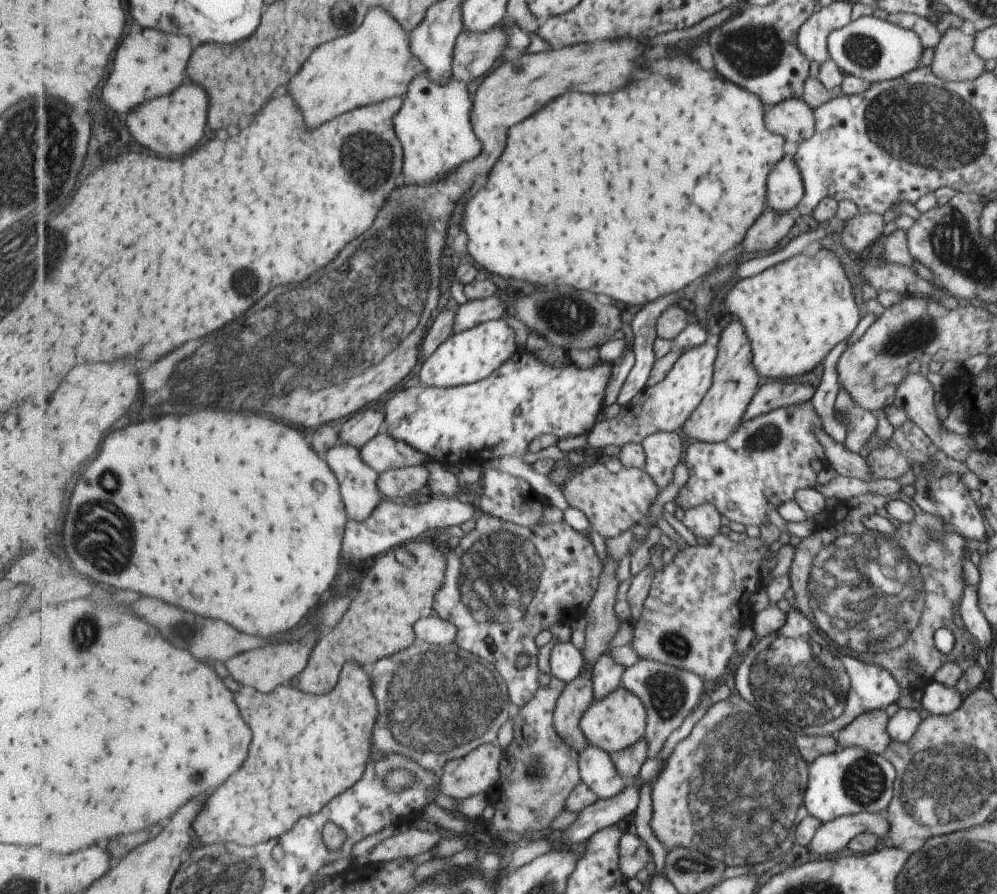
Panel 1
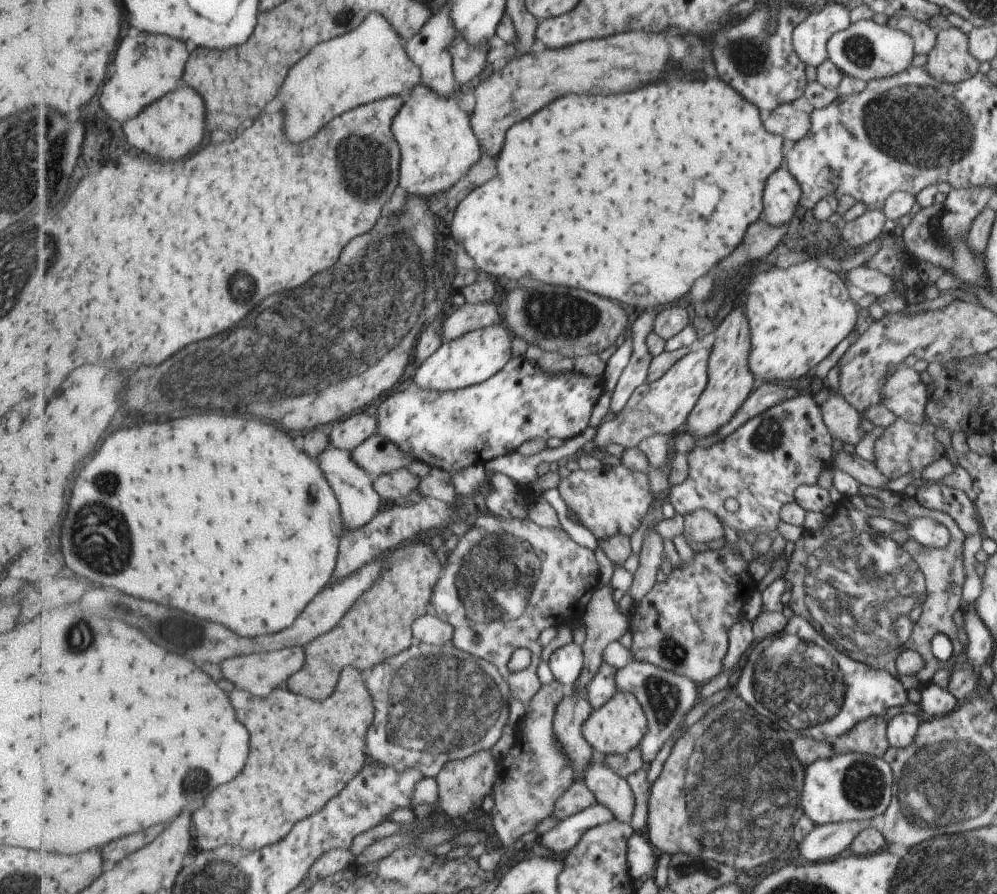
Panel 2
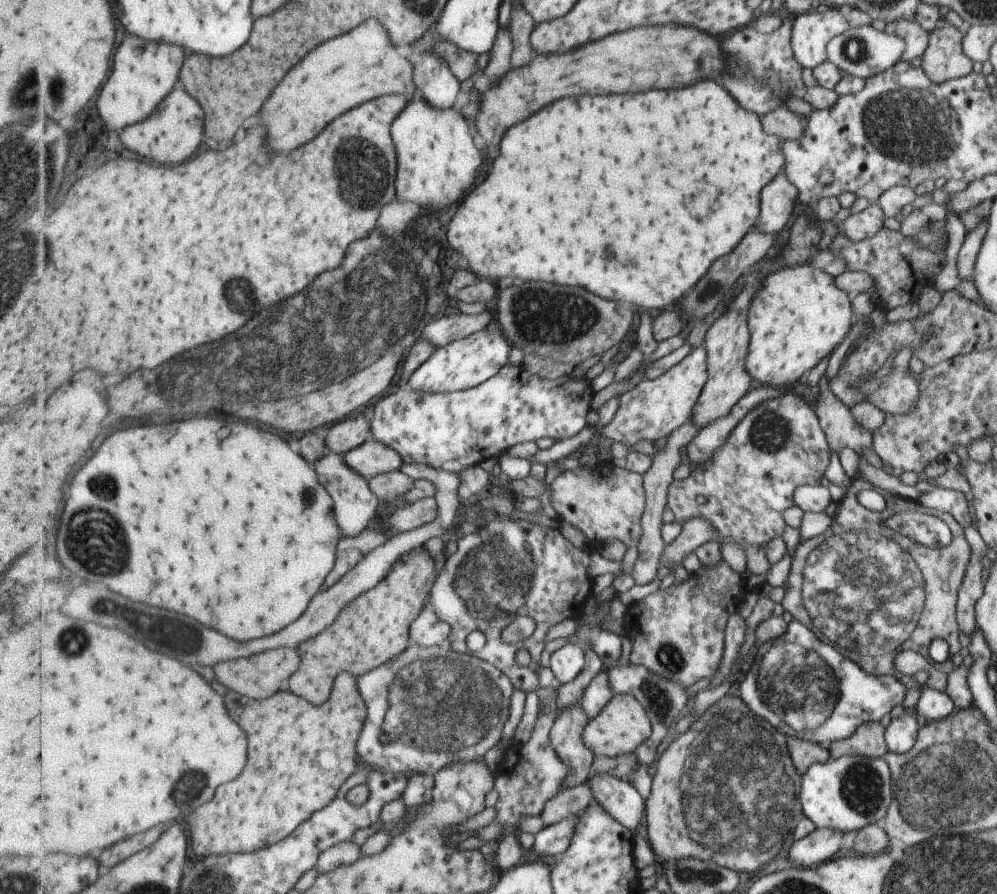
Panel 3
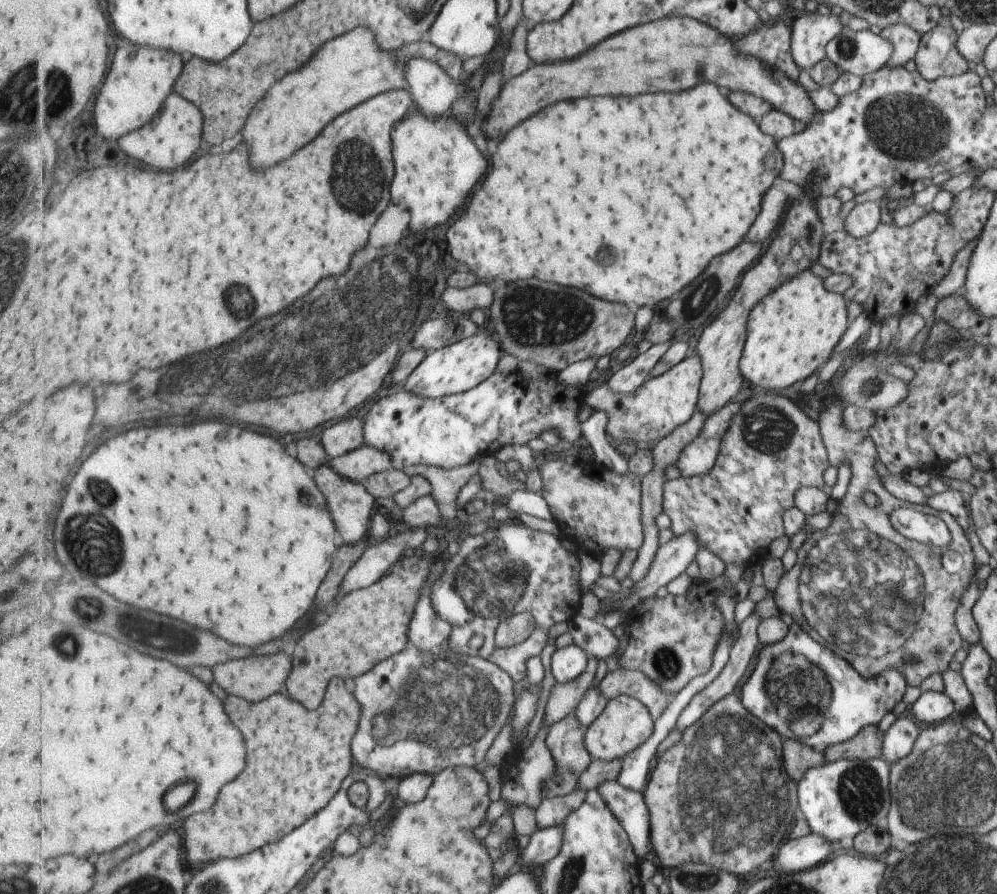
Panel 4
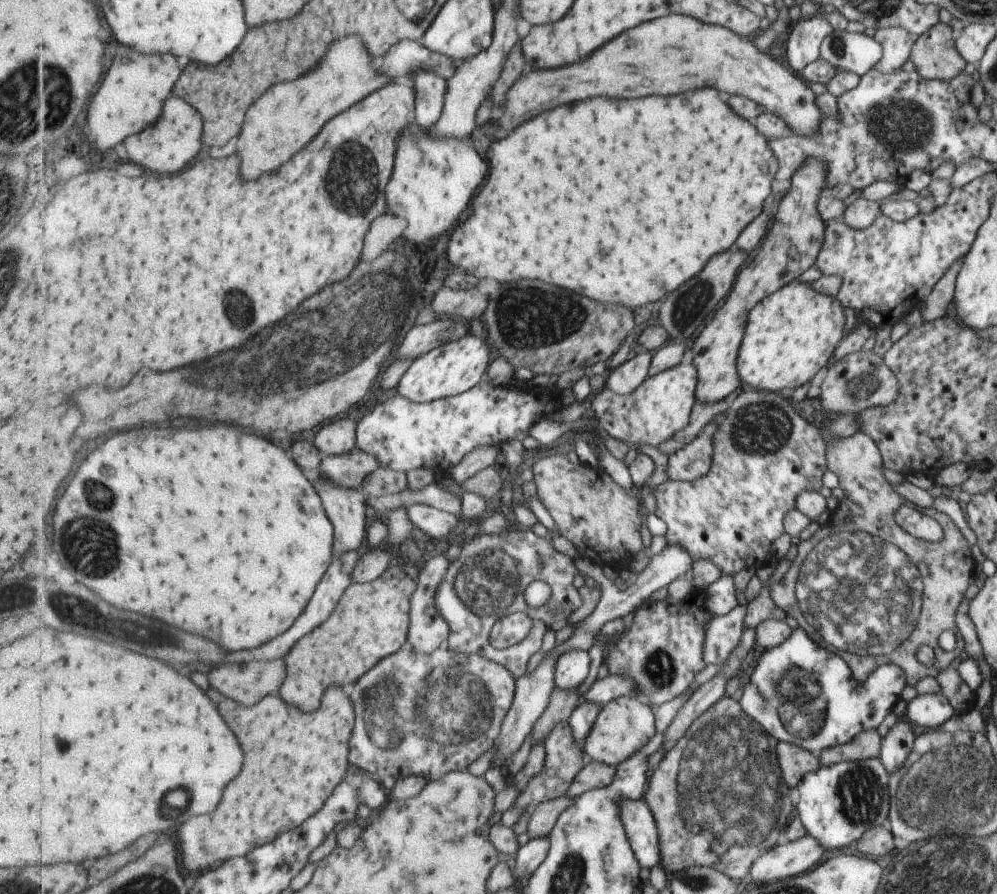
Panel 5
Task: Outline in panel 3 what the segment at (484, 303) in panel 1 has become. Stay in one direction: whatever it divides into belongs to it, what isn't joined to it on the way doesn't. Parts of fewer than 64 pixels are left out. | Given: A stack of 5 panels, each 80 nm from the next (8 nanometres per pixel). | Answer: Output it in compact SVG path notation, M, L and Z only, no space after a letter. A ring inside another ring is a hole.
M491 312L481 314L451 314L430 322L423 331L422 339L434 344L435 348L449 346L457 340L465 339L483 331L493 320Z

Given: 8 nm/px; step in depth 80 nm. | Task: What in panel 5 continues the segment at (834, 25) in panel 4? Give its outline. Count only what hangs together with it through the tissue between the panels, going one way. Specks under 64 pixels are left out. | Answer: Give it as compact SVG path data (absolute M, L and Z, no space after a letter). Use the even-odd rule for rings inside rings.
M815 14L799 18L783 44L783 63L799 73L820 57L821 41L833 31L827 18Z

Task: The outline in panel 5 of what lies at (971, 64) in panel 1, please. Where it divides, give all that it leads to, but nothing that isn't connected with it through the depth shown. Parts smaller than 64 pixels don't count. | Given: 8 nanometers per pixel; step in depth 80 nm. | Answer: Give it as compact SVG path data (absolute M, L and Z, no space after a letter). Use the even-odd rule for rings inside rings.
M939 22L916 37L908 59L917 74L929 80L951 80L966 64L953 48L951 27Z

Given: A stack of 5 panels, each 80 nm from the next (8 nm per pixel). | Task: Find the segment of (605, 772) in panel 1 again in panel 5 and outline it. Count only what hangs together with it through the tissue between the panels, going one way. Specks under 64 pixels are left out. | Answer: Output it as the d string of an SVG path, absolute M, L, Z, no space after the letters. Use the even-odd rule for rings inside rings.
M643 798L639 801L625 801L622 818L628 832L628 839L642 867L653 868L661 861L658 824Z

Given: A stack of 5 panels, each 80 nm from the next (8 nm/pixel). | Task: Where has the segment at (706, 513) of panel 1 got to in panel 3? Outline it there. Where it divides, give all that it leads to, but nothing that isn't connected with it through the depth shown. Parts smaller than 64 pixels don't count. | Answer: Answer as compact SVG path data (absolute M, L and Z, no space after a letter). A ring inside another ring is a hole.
M693 518L685 523L680 534L663 550L663 565L670 570L672 565L682 565L683 559L689 553L693 553L705 542L719 543L719 536L713 530L713 526L703 518Z

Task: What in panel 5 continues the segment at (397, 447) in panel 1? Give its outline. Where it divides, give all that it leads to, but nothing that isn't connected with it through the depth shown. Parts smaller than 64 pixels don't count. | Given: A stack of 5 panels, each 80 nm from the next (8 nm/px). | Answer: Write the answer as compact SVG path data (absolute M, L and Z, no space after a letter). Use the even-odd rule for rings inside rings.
M359 448L353 449L344 455L325 456L320 466L319 479L329 479L332 483L345 488L359 488L365 479L383 467L377 456L366 453Z

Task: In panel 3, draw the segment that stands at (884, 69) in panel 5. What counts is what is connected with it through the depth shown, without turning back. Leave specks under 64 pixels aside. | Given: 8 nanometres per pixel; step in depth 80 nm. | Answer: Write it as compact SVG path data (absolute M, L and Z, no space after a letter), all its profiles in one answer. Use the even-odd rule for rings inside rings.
M895 21L886 24L884 32L887 34L897 35L905 42L905 51L903 59L905 62L923 54L927 48L927 34L917 22Z

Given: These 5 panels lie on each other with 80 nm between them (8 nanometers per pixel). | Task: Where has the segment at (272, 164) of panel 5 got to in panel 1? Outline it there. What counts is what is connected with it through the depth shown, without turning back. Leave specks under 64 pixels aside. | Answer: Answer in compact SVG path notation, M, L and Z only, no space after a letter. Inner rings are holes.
M373 8L369 10L361 28L357 28L353 34L347 34L317 48L313 56L309 57L309 62L300 68L299 74L290 82L293 98L297 100L301 110L305 110L307 126L317 128L349 110L377 104L393 97L404 98L413 80L427 72L421 59L413 54L410 38L411 32L404 28L393 13L387 12L385 8Z

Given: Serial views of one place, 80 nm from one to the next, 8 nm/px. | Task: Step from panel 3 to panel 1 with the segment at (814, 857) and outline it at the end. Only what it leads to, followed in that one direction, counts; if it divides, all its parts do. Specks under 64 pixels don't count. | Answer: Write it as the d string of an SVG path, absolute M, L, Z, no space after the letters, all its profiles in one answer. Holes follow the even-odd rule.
M887 811L880 813L857 813L835 817L832 821L822 823L815 831L807 848L817 854L833 854L847 846L854 836L861 833L871 833L883 838L888 834L889 823Z

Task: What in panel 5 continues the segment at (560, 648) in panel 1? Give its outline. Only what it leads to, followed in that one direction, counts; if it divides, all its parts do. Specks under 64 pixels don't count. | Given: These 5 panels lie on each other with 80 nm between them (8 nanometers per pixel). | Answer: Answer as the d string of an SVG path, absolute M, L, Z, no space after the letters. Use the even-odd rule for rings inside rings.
M585 650L563 653L556 660L555 682L563 690L573 690L581 686L591 672L591 656Z

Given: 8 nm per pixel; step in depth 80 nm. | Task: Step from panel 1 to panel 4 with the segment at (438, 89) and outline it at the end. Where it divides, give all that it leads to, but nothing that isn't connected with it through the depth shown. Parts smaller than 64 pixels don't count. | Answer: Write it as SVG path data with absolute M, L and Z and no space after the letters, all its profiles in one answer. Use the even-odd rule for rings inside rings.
M415 108L392 131L396 162L392 203L409 206L412 232L423 233L449 220L485 176L489 164L467 134L466 126L451 114L431 119Z

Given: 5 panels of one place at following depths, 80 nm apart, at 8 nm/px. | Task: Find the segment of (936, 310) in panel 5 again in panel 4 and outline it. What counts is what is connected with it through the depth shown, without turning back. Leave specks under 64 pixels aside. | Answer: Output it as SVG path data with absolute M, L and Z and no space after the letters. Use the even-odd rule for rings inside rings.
M978 238L968 241L956 253L953 258L952 265L948 274L932 288L932 294L935 294L937 299L944 298L946 295L951 295L956 292L961 292L966 278L966 271L968 270L969 260L973 250L975 249Z

